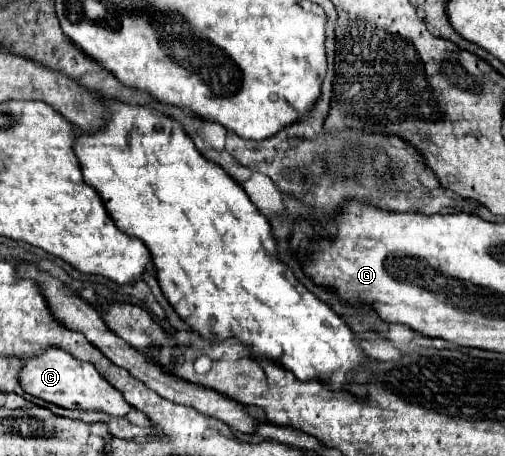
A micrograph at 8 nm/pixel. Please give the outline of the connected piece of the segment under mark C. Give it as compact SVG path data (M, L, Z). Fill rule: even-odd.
M47 349L39 357L25 359L23 369L19 375L19 381L25 389L25 393L39 397L47 403L65 407L65 409L83 409L83 411L103 411L113 417L125 417L131 407L127 401L121 397L117 389L113 389L101 375L99 371L85 361L77 361L73 355L69 355L63 349Z

